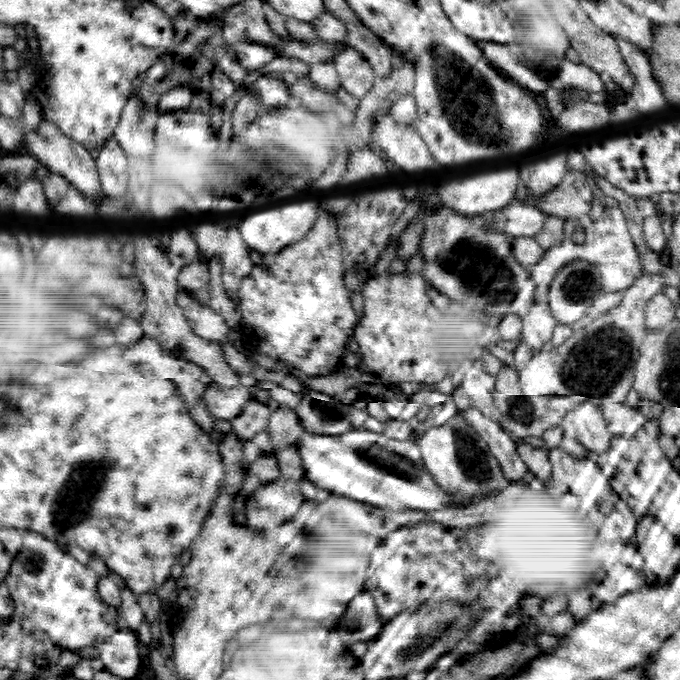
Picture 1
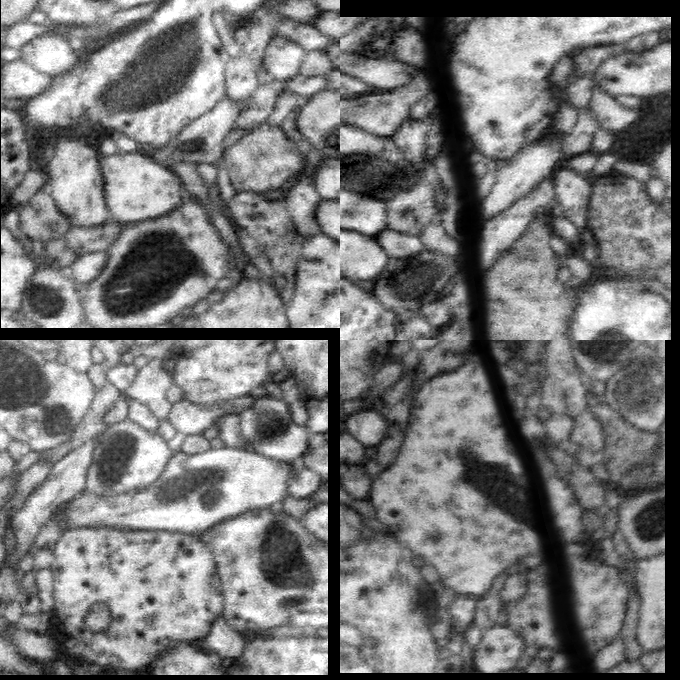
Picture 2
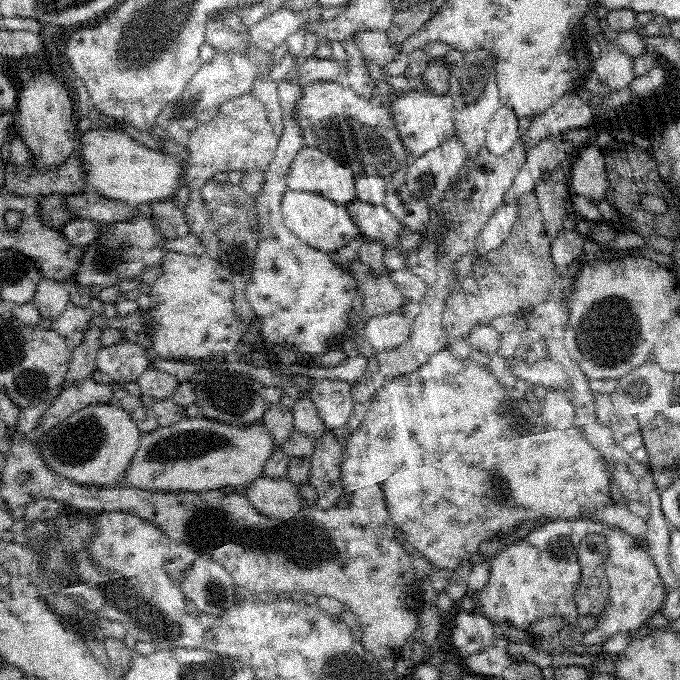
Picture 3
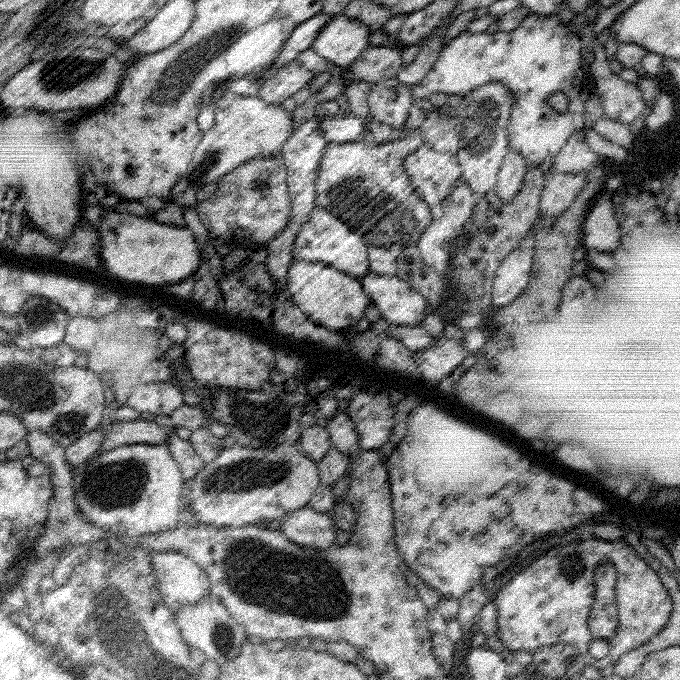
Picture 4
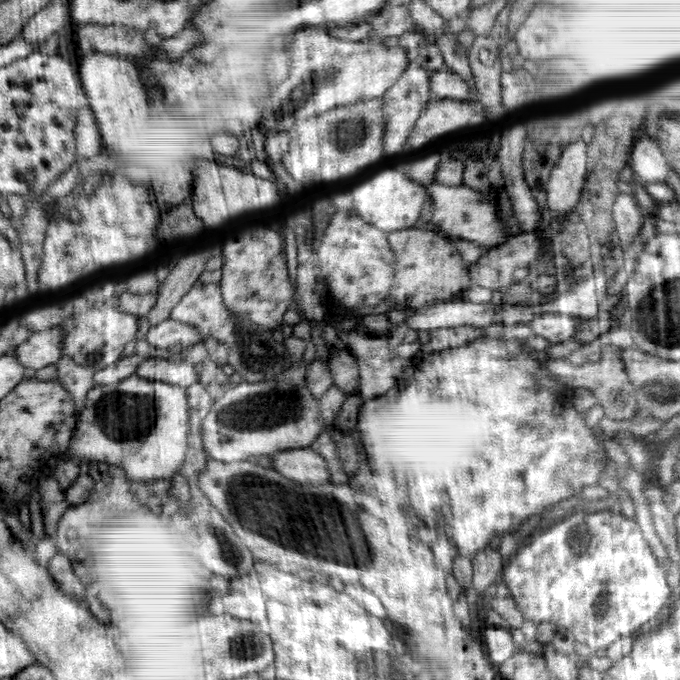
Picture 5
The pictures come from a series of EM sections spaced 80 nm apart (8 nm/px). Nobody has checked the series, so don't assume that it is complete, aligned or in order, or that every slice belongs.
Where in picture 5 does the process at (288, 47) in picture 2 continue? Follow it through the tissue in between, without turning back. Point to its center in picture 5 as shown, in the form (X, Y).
(393, 22)

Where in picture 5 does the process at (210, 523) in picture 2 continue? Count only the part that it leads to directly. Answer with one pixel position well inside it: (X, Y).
(250, 420)

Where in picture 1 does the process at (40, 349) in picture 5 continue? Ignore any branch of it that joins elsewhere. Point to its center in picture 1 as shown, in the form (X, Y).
(586, 424)

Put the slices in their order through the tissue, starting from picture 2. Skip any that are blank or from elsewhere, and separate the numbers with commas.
2, 1, 3, 4, 5

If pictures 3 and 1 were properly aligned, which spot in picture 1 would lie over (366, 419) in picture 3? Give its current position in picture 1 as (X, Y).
(185, 406)

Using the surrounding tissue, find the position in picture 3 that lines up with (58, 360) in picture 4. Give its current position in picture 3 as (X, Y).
(25, 317)

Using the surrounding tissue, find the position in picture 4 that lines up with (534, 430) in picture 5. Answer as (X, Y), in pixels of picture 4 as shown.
(521, 467)

